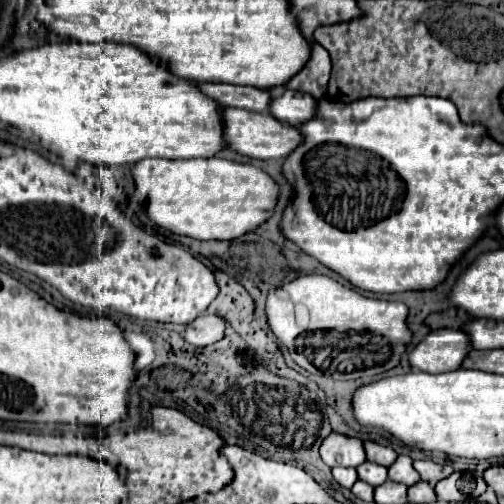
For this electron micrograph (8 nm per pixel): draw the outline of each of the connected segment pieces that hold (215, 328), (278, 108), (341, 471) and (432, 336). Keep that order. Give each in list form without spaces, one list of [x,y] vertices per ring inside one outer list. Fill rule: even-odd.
[[[200,315],[198,319],[194,319],[184,333],[184,339],[190,345],[196,347],[206,347],[212,345],[216,341],[220,341],[228,331],[226,319],[224,317],[216,317],[216,315]]]
[[[288,89],[282,97],[272,99],[270,113],[280,121],[298,127],[300,123],[306,123],[310,121],[310,117],[314,117],[316,105],[318,101],[312,95]]]
[[[334,467],[332,475],[346,489],[350,489],[356,483],[356,479],[358,479],[358,473],[356,473],[354,467]]]
[[[438,329],[430,331],[412,351],[410,365],[414,371],[448,373],[462,367],[462,357],[470,351],[470,337],[464,331]]]

